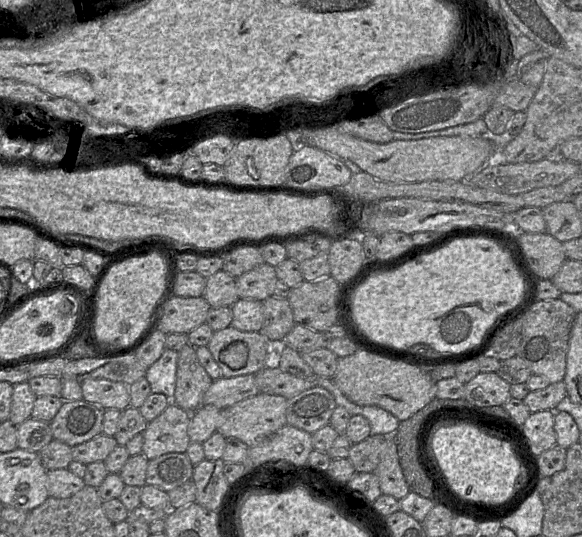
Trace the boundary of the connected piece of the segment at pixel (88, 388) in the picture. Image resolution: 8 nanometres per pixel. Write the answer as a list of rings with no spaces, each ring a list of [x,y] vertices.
[[[108,379],[81,381],[83,399],[103,409],[125,410],[130,406],[129,385]]]

